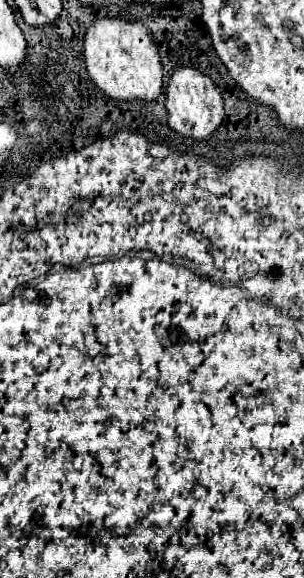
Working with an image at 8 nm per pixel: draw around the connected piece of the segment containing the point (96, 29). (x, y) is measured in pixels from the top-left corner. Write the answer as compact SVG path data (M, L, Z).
M115 17L95 19L85 35L85 65L91 81L103 91L105 99L123 101L157 101L163 93L163 73L157 47L151 33L141 23L127 23Z

